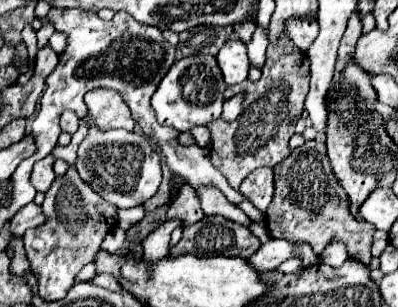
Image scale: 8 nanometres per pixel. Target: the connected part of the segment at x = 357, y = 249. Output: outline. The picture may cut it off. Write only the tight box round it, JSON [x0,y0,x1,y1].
[267,140,375,264]

